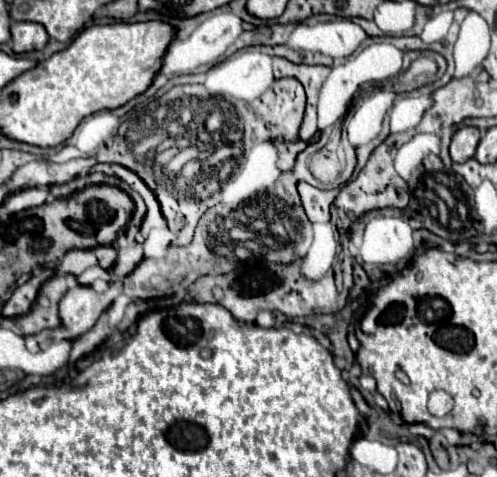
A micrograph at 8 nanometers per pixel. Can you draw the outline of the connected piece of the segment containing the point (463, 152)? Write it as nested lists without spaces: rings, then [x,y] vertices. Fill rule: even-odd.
[[[461,127],[455,131],[453,141],[451,141],[451,159],[455,163],[465,163],[469,159],[473,159],[477,145],[479,145],[481,133],[477,127]]]

